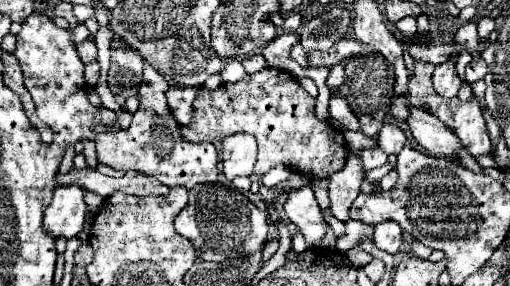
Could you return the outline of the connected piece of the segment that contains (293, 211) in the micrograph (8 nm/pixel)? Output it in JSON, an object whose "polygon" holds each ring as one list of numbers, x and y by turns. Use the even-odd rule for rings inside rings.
{"polygon":[[311,187,293,189,293,191,287,191,285,195,287,195,287,201,283,205,283,211,287,219,295,223,299,229,303,229,301,233,305,235,307,247,319,247,325,235,327,223,321,215,321,209,315,201]]}

